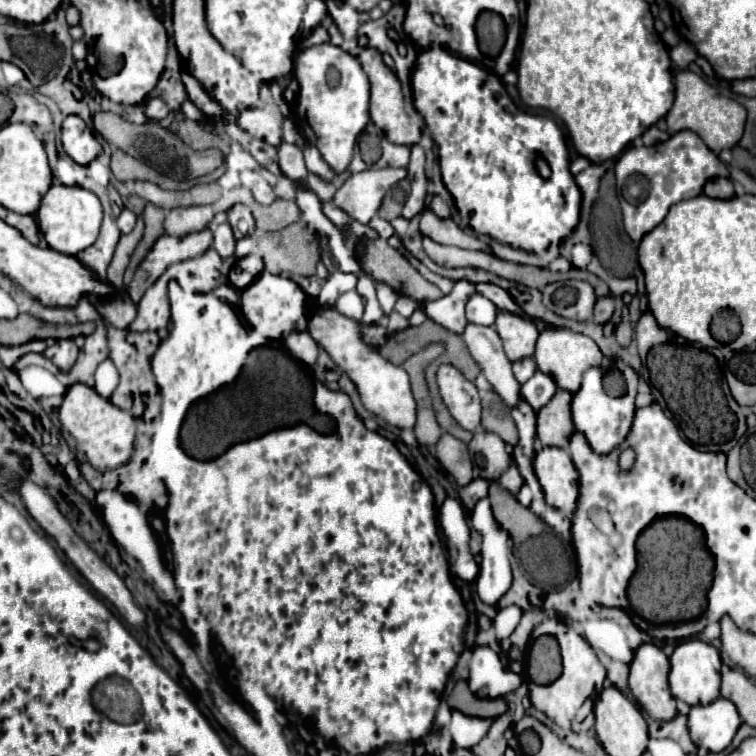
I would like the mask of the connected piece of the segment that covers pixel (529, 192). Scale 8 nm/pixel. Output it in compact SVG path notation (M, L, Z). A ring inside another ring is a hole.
M430 48L422 52L418 64L418 70L412 74L414 108L422 114L436 142L442 180L454 198L462 222L476 232L488 234L502 244L530 254L548 254L552 248L560 246L580 220L582 194L570 172L568 148L558 124L546 116L530 116L520 112L512 104L502 80L496 74L490 76L480 66L454 56L444 48ZM540 156L552 170L548 180L544 180L536 170L536 158Z

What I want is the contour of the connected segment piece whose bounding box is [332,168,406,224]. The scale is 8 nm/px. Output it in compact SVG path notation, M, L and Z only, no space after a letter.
M370 168L364 172L356 172L336 190L332 202L352 220L368 224L370 218L376 216L388 188L400 182L402 178L406 178L404 168Z

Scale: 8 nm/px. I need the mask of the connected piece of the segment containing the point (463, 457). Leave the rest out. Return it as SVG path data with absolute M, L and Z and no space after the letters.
M442 434L436 442L436 456L460 486L466 486L472 480L472 460L468 460L468 448L464 442L450 434Z

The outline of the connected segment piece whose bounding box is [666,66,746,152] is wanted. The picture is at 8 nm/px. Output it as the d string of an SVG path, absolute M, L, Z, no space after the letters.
M672 66L672 74L674 74L674 86L676 86L676 100L670 112L666 114L668 130L670 132L692 130L704 140L704 144L708 144L712 152L720 152L722 148L732 148L734 144L738 144L744 132L746 108L740 106L736 100L718 94L714 86L710 86L690 70L680 70Z

